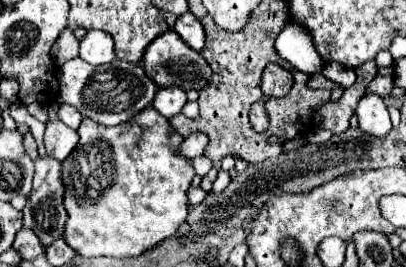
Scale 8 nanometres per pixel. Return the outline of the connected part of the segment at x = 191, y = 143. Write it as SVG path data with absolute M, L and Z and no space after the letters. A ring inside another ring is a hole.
M193 132L189 134L181 146L179 146L179 152L185 156L185 158L197 158L197 156L203 156L205 152L205 146L207 146L207 136L205 134L199 134L199 132Z

